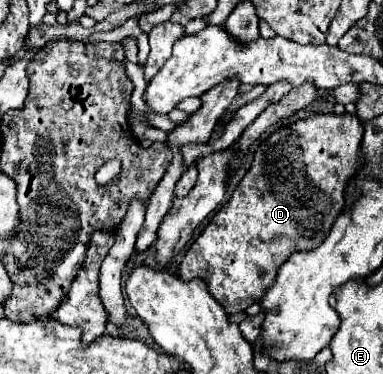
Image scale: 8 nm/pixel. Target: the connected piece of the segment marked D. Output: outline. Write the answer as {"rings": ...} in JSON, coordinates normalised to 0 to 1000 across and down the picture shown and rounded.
{"rings":[[[812,307],[708,356],[666,404],[655,452],[593,548],[493,660],[467,741],[530,746],[593,842],[681,805],[723,719],[765,671],[812,671],[890,570],[906,484],[943,447],[948,334],[927,307]]]}

